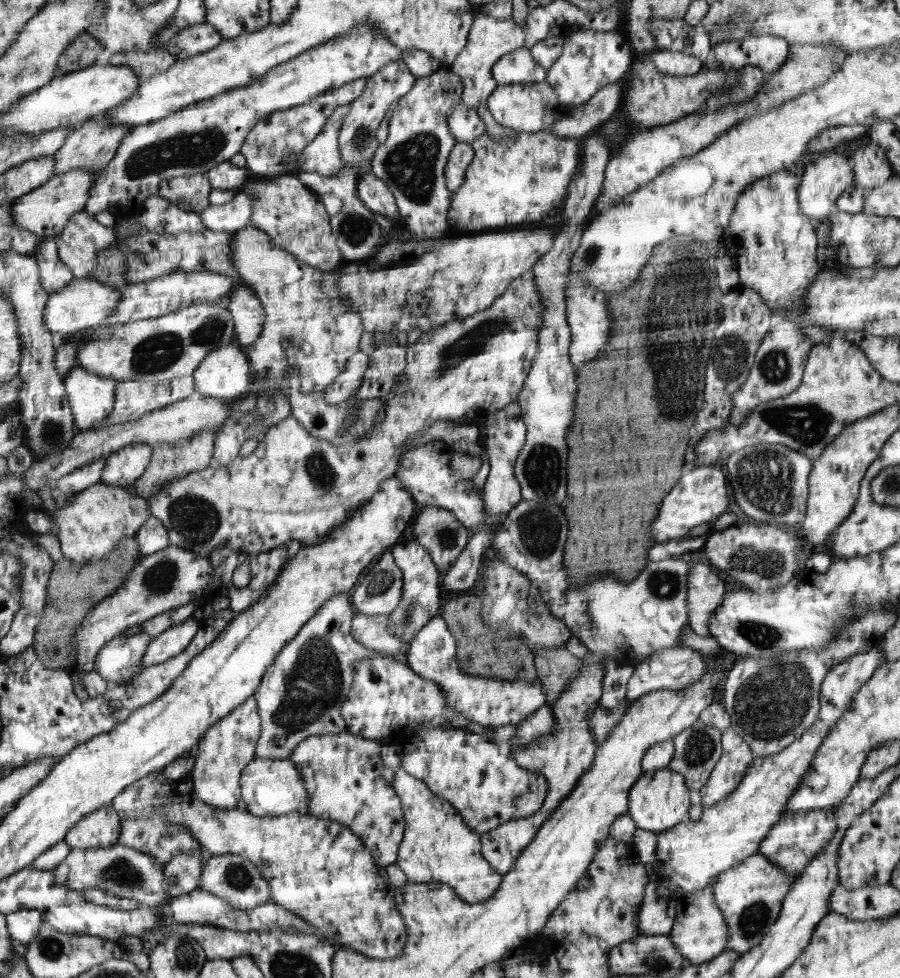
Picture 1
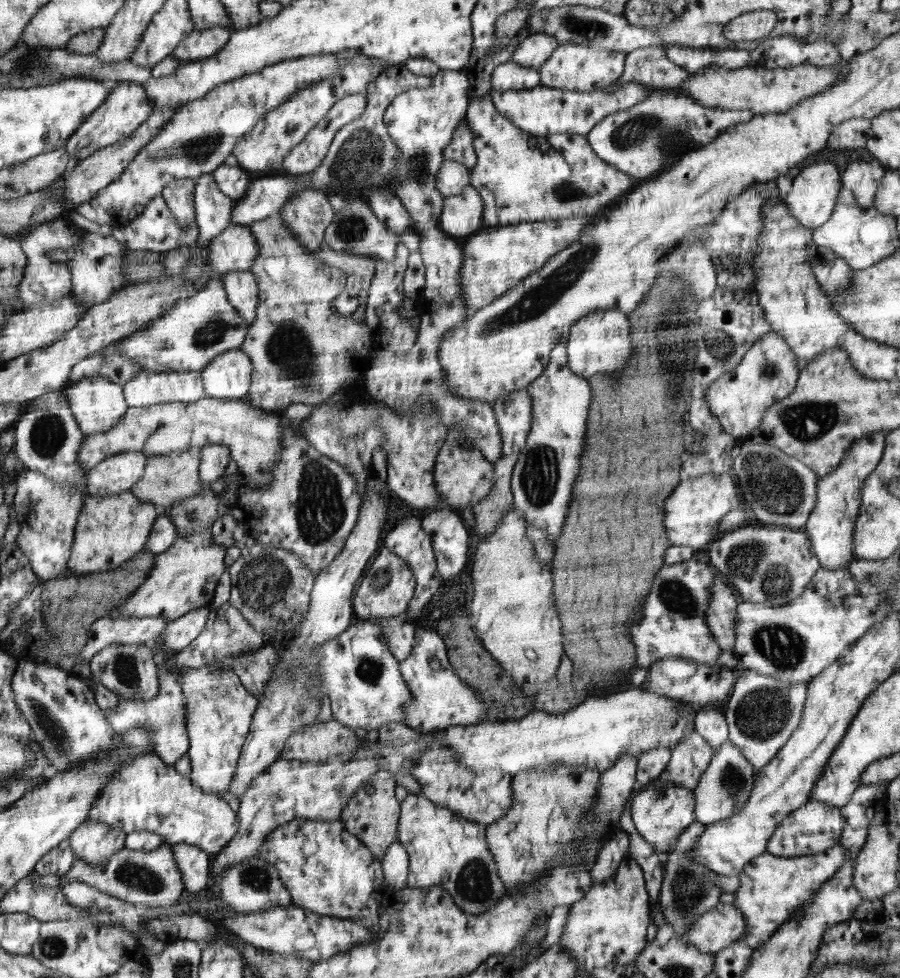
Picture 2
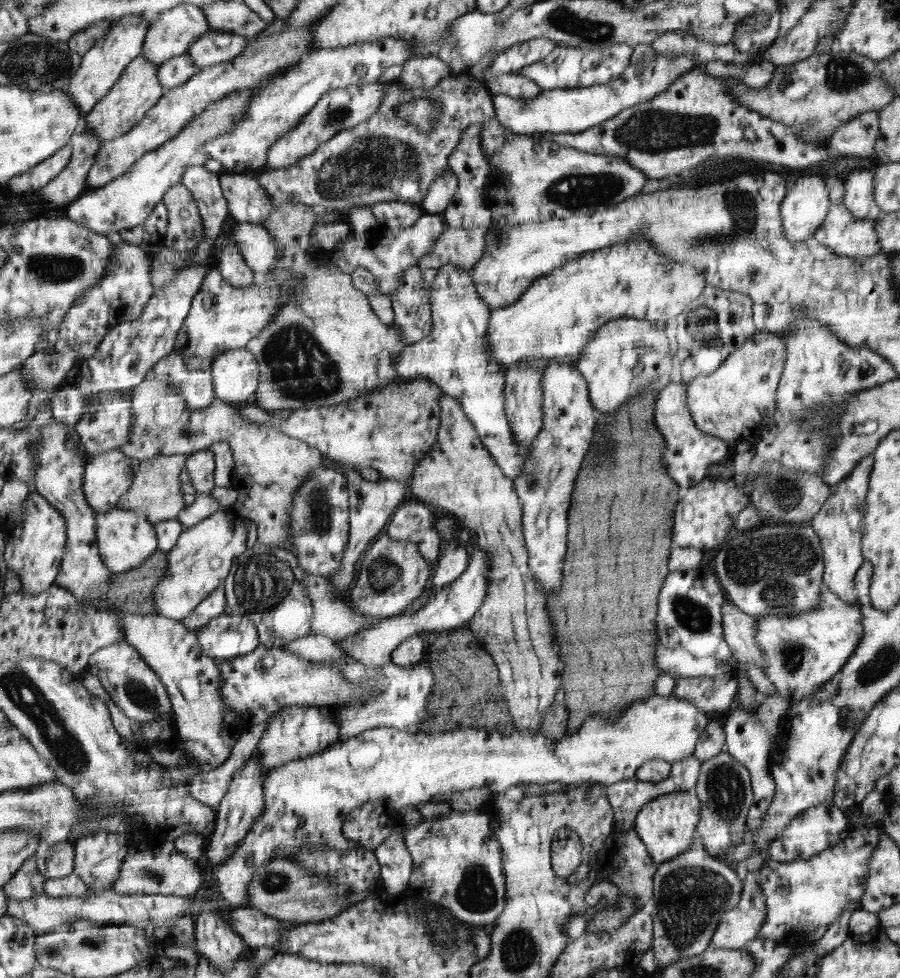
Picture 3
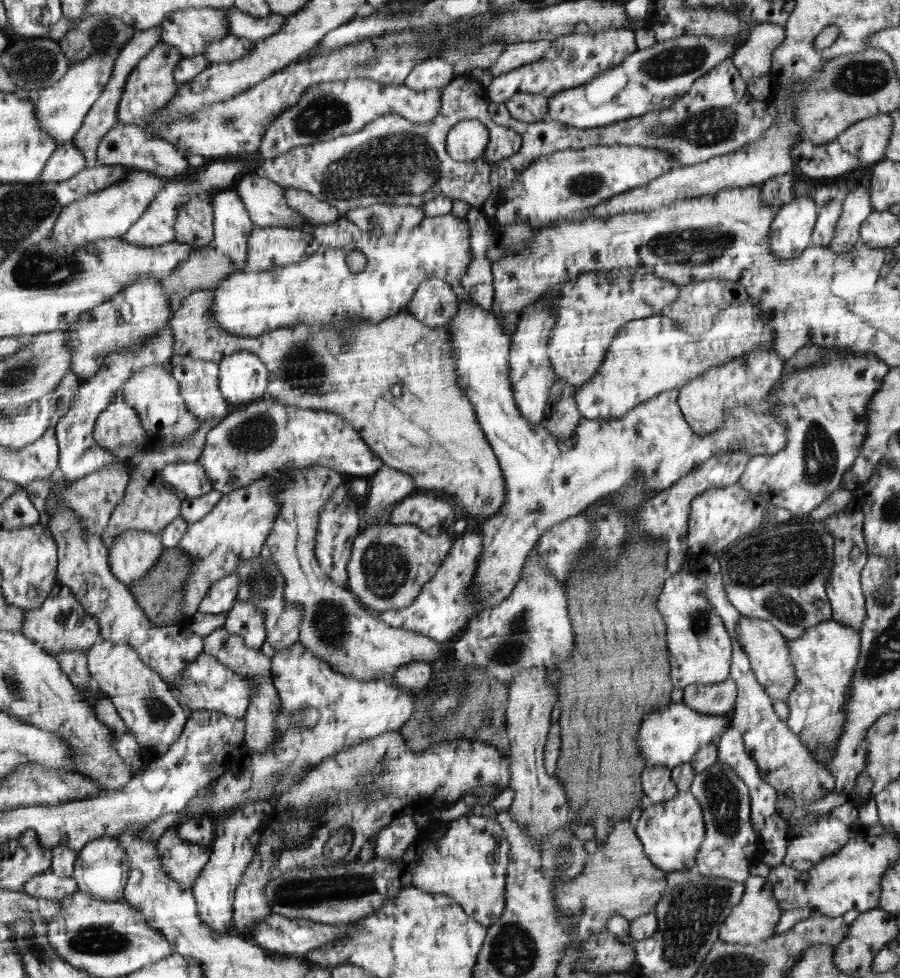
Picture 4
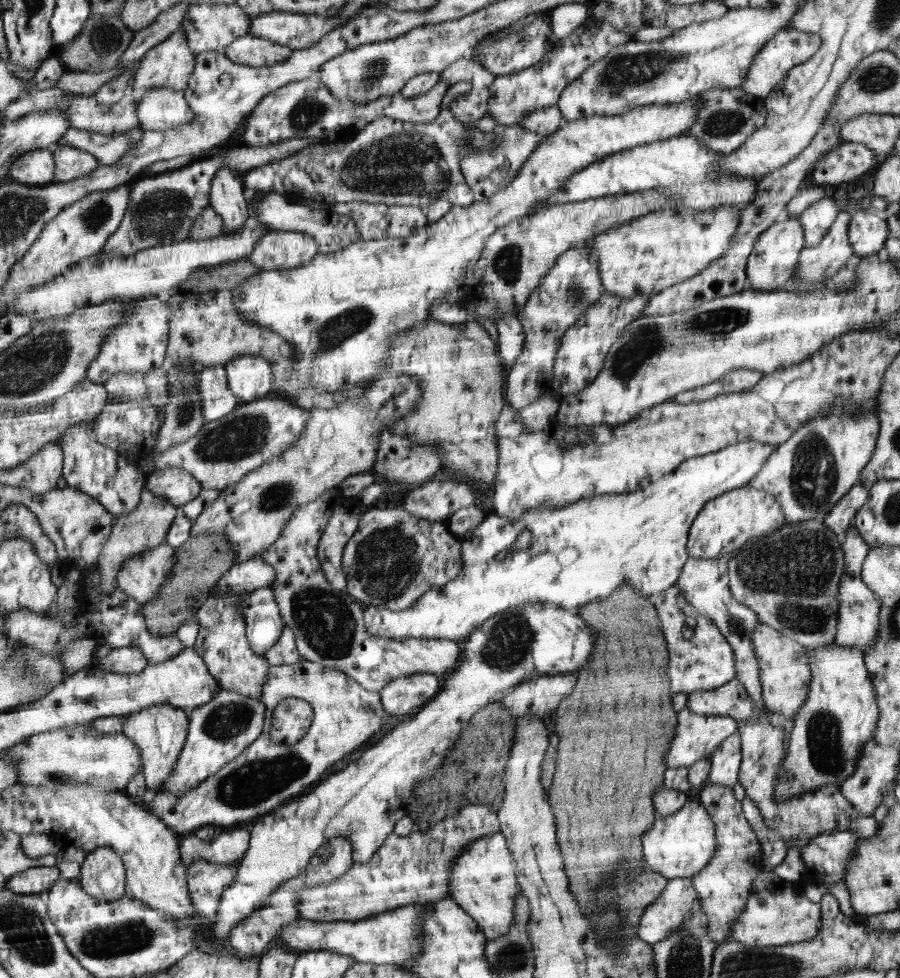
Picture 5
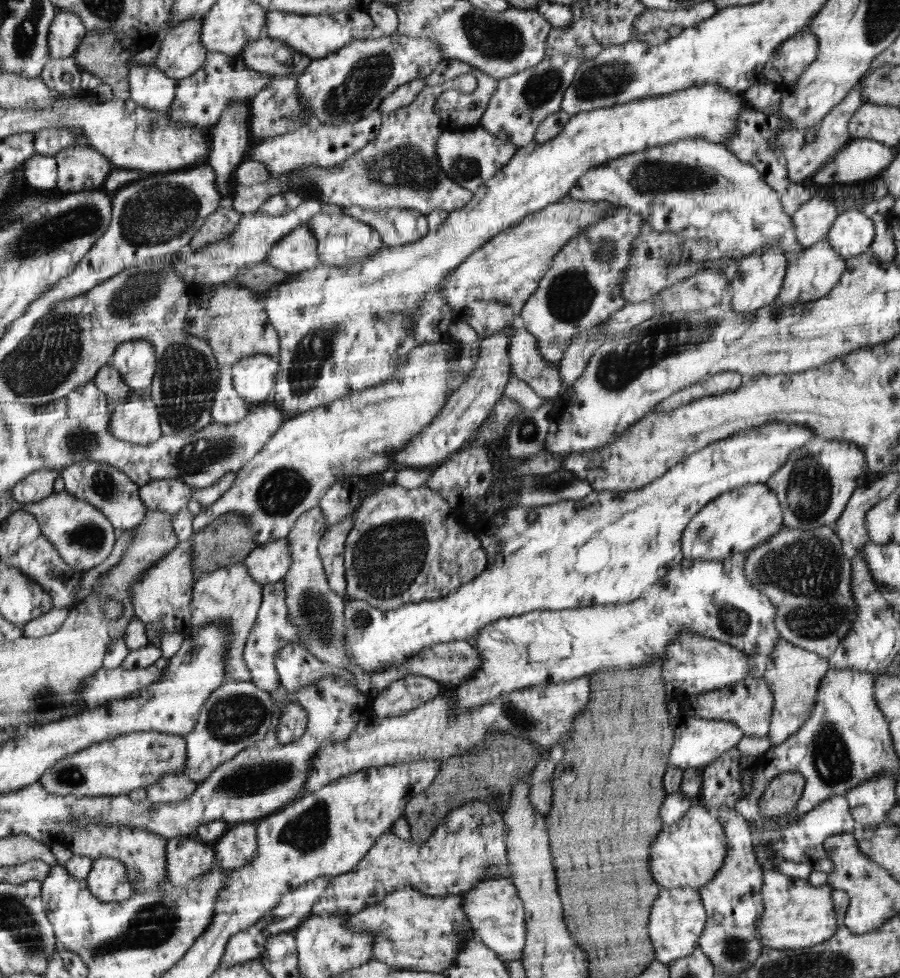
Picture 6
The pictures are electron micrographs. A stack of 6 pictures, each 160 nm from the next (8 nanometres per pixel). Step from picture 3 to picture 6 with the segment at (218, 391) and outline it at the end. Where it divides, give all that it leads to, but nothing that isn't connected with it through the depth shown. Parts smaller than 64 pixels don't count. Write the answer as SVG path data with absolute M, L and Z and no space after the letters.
M266 354L245 357L231 367L235 390L249 405L261 404L274 392L278 357Z

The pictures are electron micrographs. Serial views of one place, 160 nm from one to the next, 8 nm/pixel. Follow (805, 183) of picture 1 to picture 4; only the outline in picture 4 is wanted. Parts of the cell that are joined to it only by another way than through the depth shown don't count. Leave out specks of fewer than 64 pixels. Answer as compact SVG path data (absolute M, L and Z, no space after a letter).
M795 195L790 203L777 210L769 232L770 248L774 256L796 258L810 248L818 208L810 195Z

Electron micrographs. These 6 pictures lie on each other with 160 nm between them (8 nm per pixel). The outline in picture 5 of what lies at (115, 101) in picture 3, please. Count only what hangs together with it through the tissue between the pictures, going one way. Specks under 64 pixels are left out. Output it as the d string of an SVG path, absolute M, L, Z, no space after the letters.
M182 27L170 34L164 42L152 47L141 58L130 86L129 93L135 98L136 104L152 89L170 89L181 92L186 89L191 74L195 70L196 57L195 51L191 49L188 42L186 31L182 30Z

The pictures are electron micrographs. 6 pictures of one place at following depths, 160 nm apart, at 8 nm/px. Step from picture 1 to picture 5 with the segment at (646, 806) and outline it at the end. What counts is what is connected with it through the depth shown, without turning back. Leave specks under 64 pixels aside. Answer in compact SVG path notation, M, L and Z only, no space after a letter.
M685 801L682 808L670 816L657 815L651 829L642 836L646 866L668 880L688 878L705 869L718 849L718 828L703 803Z

